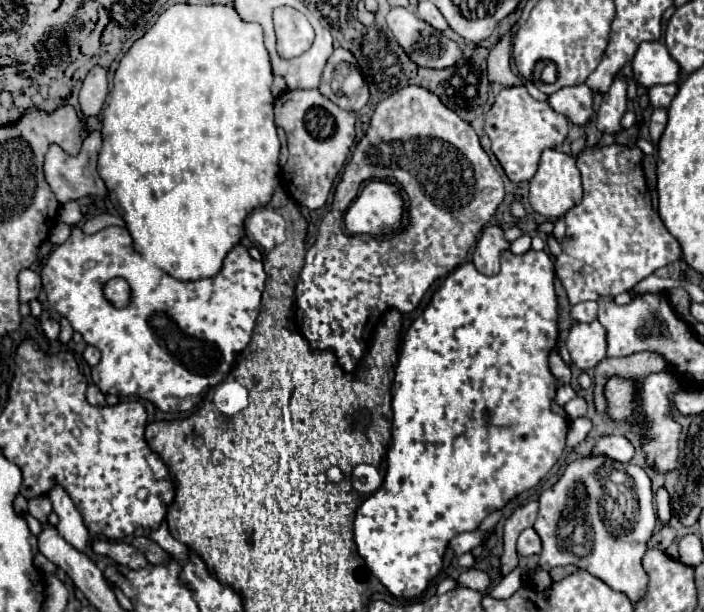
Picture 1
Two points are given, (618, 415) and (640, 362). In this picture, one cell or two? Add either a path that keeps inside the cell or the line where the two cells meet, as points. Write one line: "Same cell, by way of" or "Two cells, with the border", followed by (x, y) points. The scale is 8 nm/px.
Two cells, with the border (608, 410), (605, 387), (611, 377), (632, 379), (637, 393)

